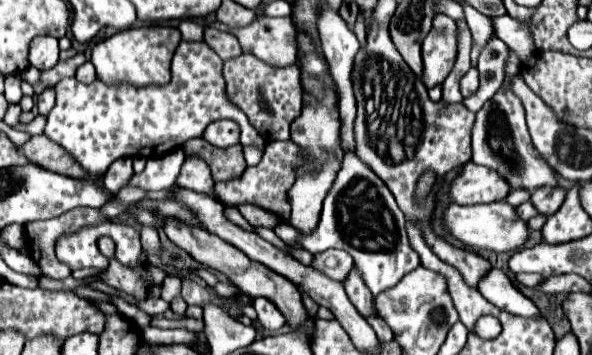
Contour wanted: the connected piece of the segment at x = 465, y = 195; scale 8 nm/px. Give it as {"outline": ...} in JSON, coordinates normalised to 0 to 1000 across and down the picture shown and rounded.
{"outline":[[[792,456],[762,524],[762,563],[772,575],[826,575],[853,563],[860,530],[863,524],[843,485]]]}

